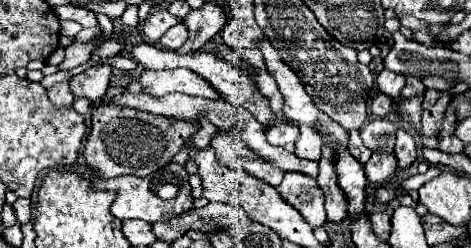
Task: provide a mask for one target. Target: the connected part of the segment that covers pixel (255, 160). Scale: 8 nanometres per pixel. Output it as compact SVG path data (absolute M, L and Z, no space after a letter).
M227 133L221 137L213 137L211 147L215 149L217 157L227 165L227 167L237 167L237 169L245 169L249 175L277 187L285 175L285 171L273 167L271 163L263 161L261 157L257 157L253 151L249 151L249 147L245 147L241 143L239 137Z

